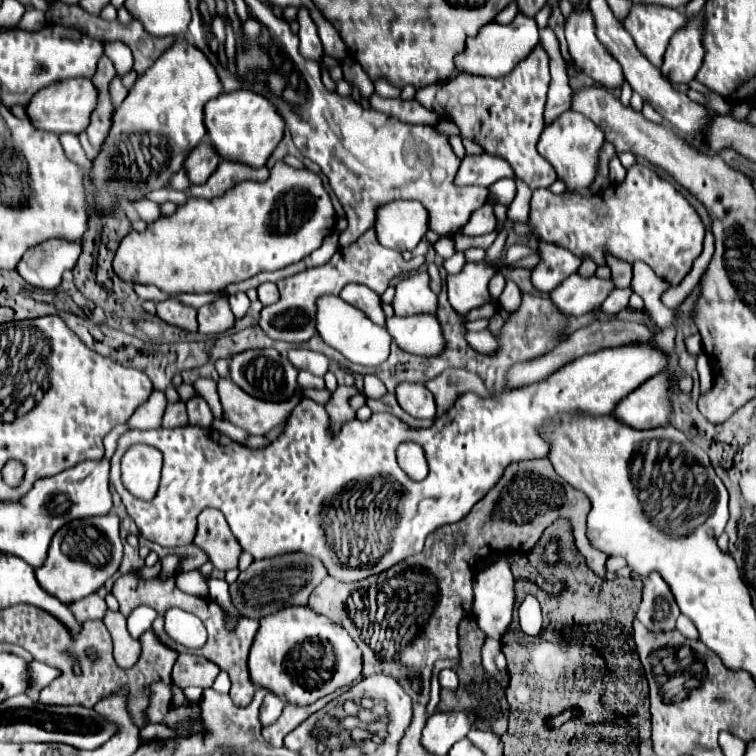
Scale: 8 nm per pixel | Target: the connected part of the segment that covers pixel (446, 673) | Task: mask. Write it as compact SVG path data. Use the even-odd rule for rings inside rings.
M442 669L442 671L440 671L440 685L454 691L456 685L458 685L458 675L456 675L456 671L454 671L454 669Z

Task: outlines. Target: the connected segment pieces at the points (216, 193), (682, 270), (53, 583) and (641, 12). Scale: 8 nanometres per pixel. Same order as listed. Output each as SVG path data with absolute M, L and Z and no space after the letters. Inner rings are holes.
M220 161L220 165L216 167L216 171L210 175L210 179L204 185L192 185L190 193L192 197L200 197L200 199L214 199L224 195L228 189L232 189L234 185L242 183L242 181L266 181L268 179L268 169L260 167L248 167L242 163L234 163L234 161Z
M638 163L626 171L622 183L610 185L598 195L578 195L570 191L552 195L548 189L536 189L530 201L530 219L528 223L514 223L514 233L556 243L572 251L578 259L592 259L598 267L606 265L608 257L626 263L640 259L670 287L688 275L694 259L702 253L704 241L704 225L692 205L672 183Z
M110 511L108 515L102 517L86 517L70 521L60 531L56 531L50 543L46 563L36 569L36 579L40 587L44 587L50 595L58 597L62 603L78 601L94 593L98 587L102 587L104 581L116 573L122 559L122 541L118 535L118 523L120 523L118 515Z
M634 5L630 15L624 19L624 27L634 37L642 55L652 65L660 67L670 37L686 27L686 17L680 9Z

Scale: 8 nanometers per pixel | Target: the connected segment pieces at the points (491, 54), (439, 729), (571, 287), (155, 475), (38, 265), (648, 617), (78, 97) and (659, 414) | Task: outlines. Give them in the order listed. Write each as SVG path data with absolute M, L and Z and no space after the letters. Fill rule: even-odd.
M518 13L512 23L488 23L476 37L468 39L468 49L464 55L456 57L458 73L472 73L472 75L484 75L484 77L504 77L508 75L518 61L528 57L530 49L538 45L538 25L534 17L528 17L524 13Z
M458 711L434 713L422 729L422 747L430 755L446 755L450 747L468 733L468 717Z
M574 273L550 291L550 299L560 313L580 317L598 307L608 297L612 287L612 281L602 281L598 277L582 279Z
M136 444L131 446L121 460L121 478L130 493L142 499L152 499L158 489L163 457L156 448Z
M48 239L38 245L32 245L18 261L16 271L32 287L54 289L58 287L62 273L76 265L80 251L80 241Z
M652 573L644 581L644 591L642 591L642 603L638 609L638 621L654 633L664 633L664 631L674 631L676 629L676 619L680 615L680 609L672 597L672 591L668 585L664 585L664 579L658 573Z
M66 79L52 83L46 89L40 89L40 93L36 93L36 97L32 97L32 101L28 103L26 113L36 129L44 129L56 135L62 133L76 135L88 127L94 105L96 105L96 89L90 79Z
M654 375L624 397L612 411L612 417L620 423L644 431L666 425L670 409L670 387L666 375Z

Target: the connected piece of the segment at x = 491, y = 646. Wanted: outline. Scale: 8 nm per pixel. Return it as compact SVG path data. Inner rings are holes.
M486 637L484 645L482 647L482 665L492 677L496 677L496 665L494 663L494 659L501 648L501 642L490 639L490 637Z

